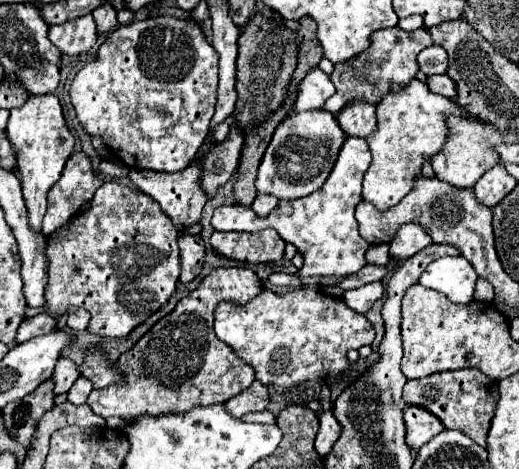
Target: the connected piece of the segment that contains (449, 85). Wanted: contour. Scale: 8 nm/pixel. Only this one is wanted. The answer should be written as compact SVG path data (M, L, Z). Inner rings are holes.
M431 75L431 77L427 77L427 87L433 93L439 93L439 95L449 97L449 99L457 97L457 85L449 75Z

